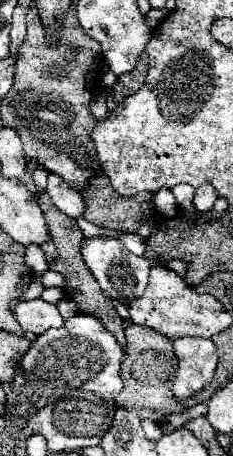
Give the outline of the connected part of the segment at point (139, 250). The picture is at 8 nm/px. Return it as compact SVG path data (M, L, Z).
M119 233L117 239L121 239L123 245L127 245L129 251L133 251L135 255L143 255L145 253L145 239L131 235L131 233Z

